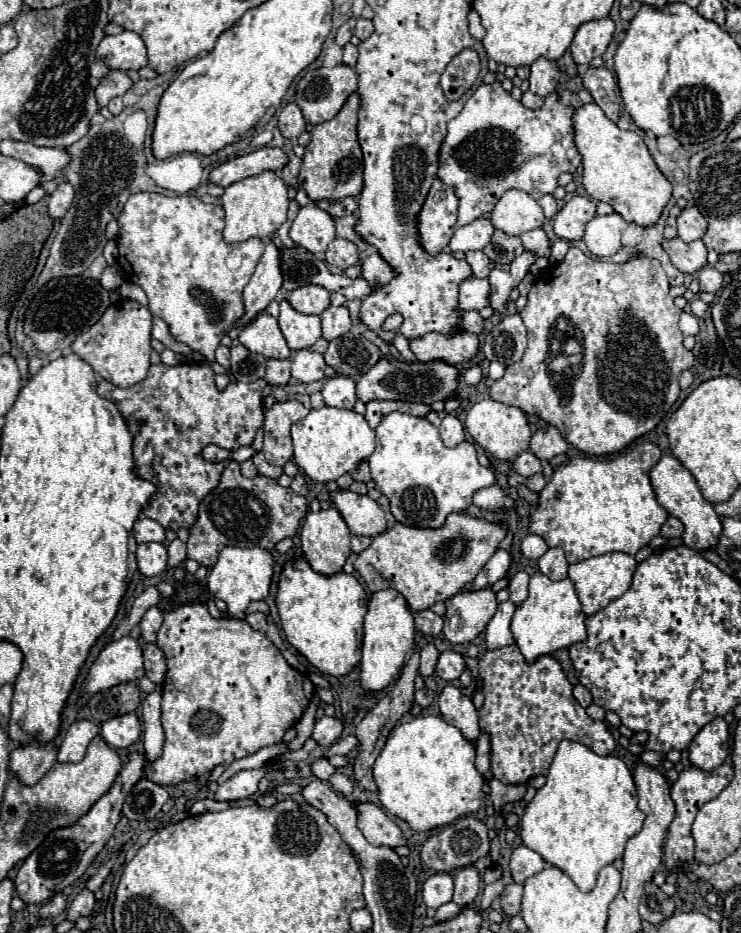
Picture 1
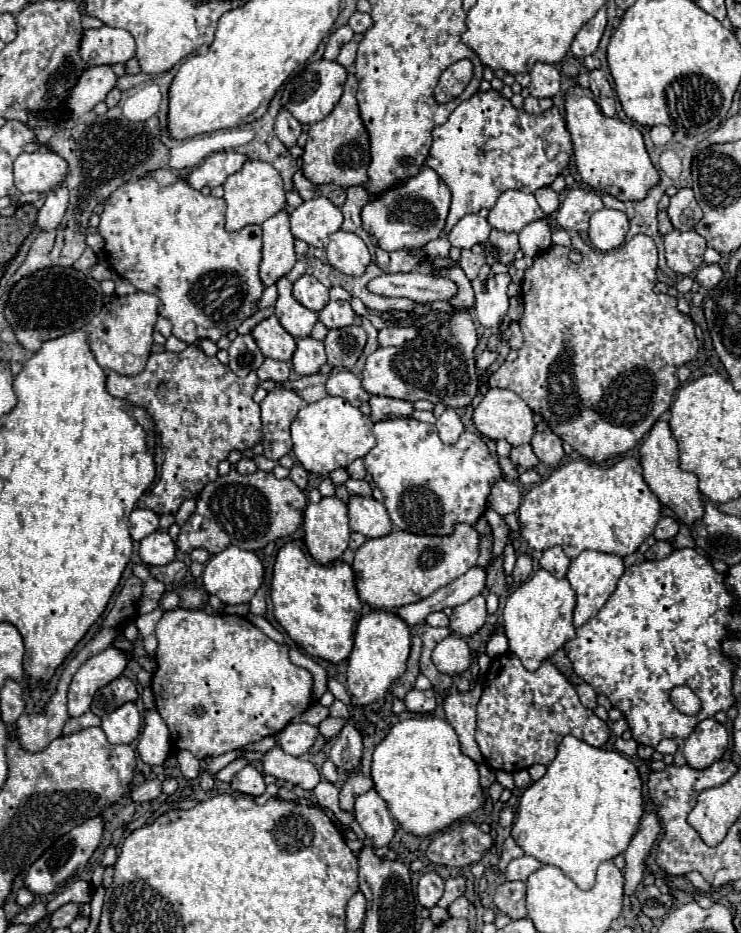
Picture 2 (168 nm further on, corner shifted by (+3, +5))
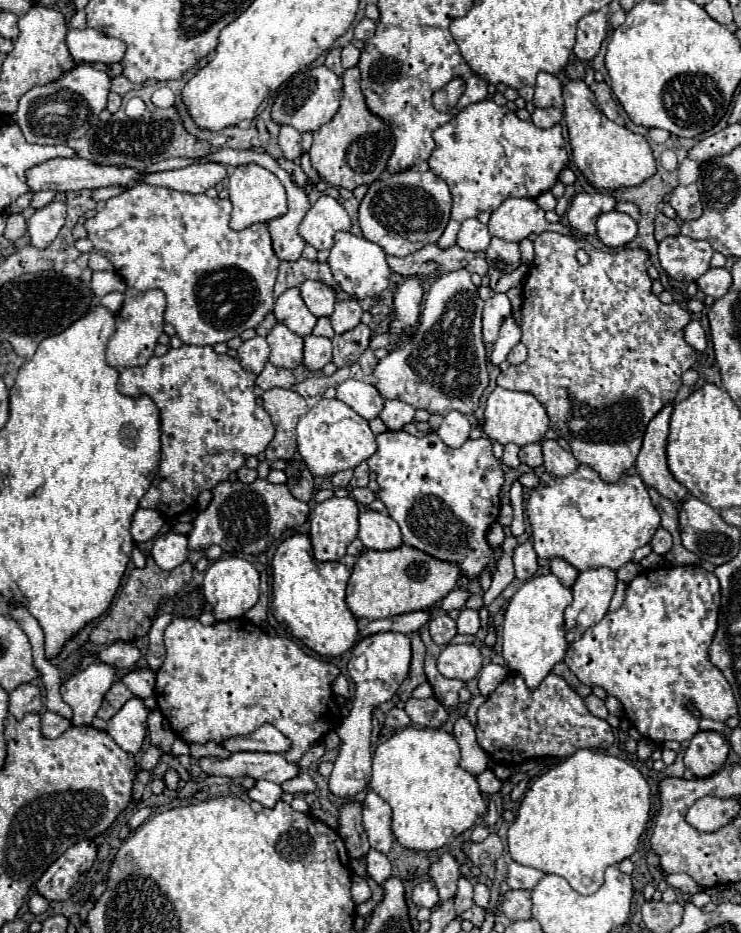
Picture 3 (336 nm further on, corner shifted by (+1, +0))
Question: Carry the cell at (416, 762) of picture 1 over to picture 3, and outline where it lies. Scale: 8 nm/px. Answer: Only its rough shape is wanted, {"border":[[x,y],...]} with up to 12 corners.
{"border":[[405,727],[373,755],[371,791],[415,851],[487,811],[459,745]]}

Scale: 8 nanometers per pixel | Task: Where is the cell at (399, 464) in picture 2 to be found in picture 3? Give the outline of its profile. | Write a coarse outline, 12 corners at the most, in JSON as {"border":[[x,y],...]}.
{"border":[[377,435],[405,545],[477,577],[505,479],[487,437]]}

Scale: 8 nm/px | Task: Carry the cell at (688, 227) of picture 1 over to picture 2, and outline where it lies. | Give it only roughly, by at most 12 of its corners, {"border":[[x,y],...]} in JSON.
{"border":[[689,186],[671,196],[667,214],[677,230],[693,230],[703,212]]}

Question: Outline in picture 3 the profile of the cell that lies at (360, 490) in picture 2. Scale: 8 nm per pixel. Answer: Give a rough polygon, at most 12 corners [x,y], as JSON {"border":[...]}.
{"border":[[367,487],[351,489],[359,505],[365,507],[375,499]]}

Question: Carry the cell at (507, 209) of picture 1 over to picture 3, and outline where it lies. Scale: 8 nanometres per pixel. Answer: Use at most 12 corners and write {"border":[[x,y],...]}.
{"border":[[505,199],[489,233],[519,243],[531,233],[569,233],[535,199]]}

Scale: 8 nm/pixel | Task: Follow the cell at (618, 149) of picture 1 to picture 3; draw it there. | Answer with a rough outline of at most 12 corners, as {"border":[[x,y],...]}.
{"border":[[583,81],[563,99],[573,163],[595,189],[655,175],[647,139],[609,121]]}

